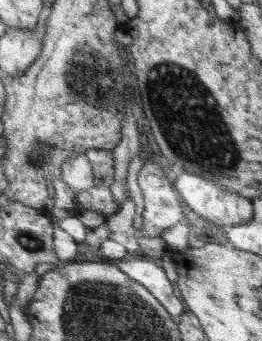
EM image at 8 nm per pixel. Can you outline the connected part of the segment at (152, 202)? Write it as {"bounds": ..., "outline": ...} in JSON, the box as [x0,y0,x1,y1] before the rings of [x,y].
{"bounds":[138,156,185,238],"outline":[[[143,156],[144,166],[138,173],[138,184],[144,196],[144,211],[142,213],[143,224],[138,230],[138,235],[146,236],[146,238],[162,237],[166,230],[170,230],[178,224],[185,214],[182,214],[182,206],[178,200],[178,192],[170,186],[170,182],[166,180],[166,176],[162,176],[160,166],[152,160],[148,160],[148,156]]]}

